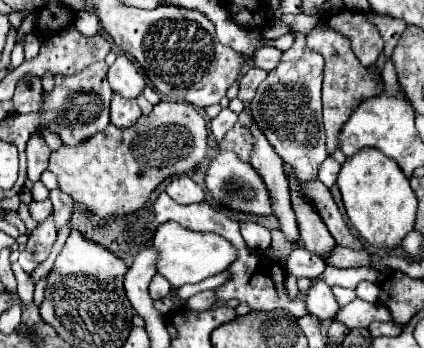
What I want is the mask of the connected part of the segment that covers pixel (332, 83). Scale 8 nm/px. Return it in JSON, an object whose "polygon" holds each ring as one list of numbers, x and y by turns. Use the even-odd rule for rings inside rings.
{"polygon":[[314,27,308,33,308,47,316,53,320,53,326,61,324,67,324,87,322,87,322,103,324,103,324,131,326,131,326,151,328,157,334,155,334,151,340,149,338,145,338,133,342,131,344,123,348,121,348,117,354,113,354,109,370,99,370,97,378,97,380,93,384,93,384,83,378,81,378,71,376,67,364,67,356,55,352,53,350,41,334,31,334,29,318,29]]}

